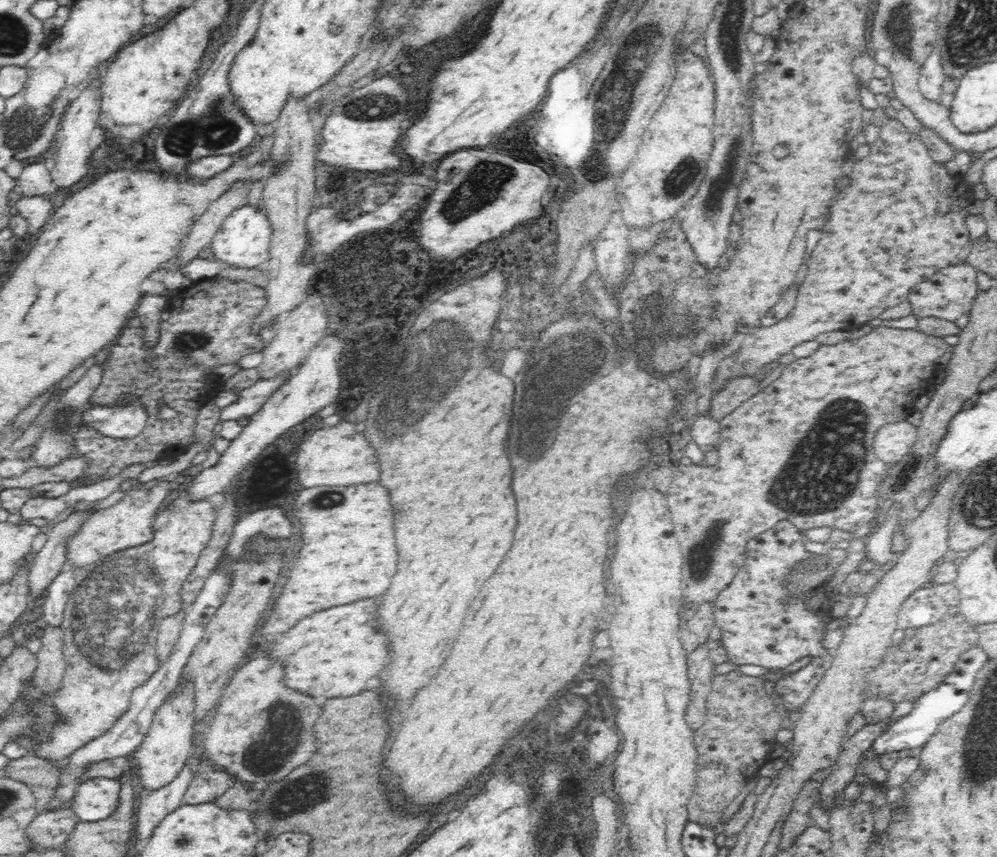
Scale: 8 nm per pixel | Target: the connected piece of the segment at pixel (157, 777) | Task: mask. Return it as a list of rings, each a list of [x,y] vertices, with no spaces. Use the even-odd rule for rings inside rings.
[[[188,682],[182,686],[182,690],[173,691],[162,706],[154,712],[144,740],[131,755],[133,764],[138,764],[138,773],[134,777],[136,788],[140,788],[142,793],[158,790],[170,784],[192,756],[192,738],[194,724],[196,724],[194,698],[193,686]]]

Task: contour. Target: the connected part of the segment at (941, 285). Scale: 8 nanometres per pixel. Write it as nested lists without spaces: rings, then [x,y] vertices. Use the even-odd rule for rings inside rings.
[[[967,262],[949,267],[941,268],[930,280],[921,282],[910,291],[907,301],[912,307],[912,312],[916,318],[934,317],[942,320],[954,322],[971,309],[973,300],[978,296],[980,290],[976,285],[977,271]]]

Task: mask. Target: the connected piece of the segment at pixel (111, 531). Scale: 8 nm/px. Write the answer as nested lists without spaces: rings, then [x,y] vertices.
[[[171,478],[162,482],[153,480],[146,484],[138,483],[113,506],[92,511],[80,525],[76,534],[67,538],[68,565],[74,569],[82,569],[91,566],[92,563],[100,562],[106,556],[113,555],[114,552],[150,542],[153,537],[153,522],[158,506],[172,491],[170,481]]]

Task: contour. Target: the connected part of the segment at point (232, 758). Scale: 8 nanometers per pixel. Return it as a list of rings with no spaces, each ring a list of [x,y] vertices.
[[[256,658],[242,666],[231,676],[230,684],[223,688],[222,700],[218,708],[214,709],[214,716],[210,722],[210,732],[206,740],[202,738],[205,759],[214,760],[230,775],[246,783],[273,783],[285,779],[297,766],[306,764],[317,751],[317,736],[313,735],[314,722],[320,718],[320,706],[314,698],[294,692],[282,684],[282,664],[270,658]]]

